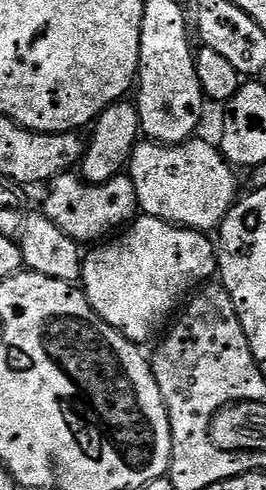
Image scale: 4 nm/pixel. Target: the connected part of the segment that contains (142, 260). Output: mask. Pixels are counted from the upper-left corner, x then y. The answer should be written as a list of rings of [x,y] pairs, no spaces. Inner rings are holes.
[[[147,215],[137,216],[116,236],[97,244],[93,248],[96,250],[83,258],[82,288],[90,307],[94,307],[94,311],[103,321],[110,323],[110,327],[119,329],[131,341],[145,343],[144,341],[150,340],[156,332],[159,334],[169,324],[170,318],[181,308],[182,302],[193,290],[211,282],[217,276],[218,249],[213,238],[212,241],[208,238],[211,236],[207,232],[181,229],[178,225],[171,225],[169,221]]]

